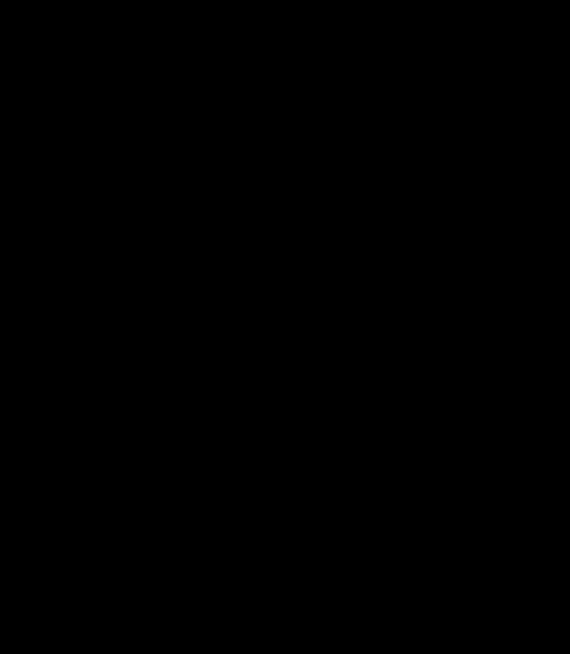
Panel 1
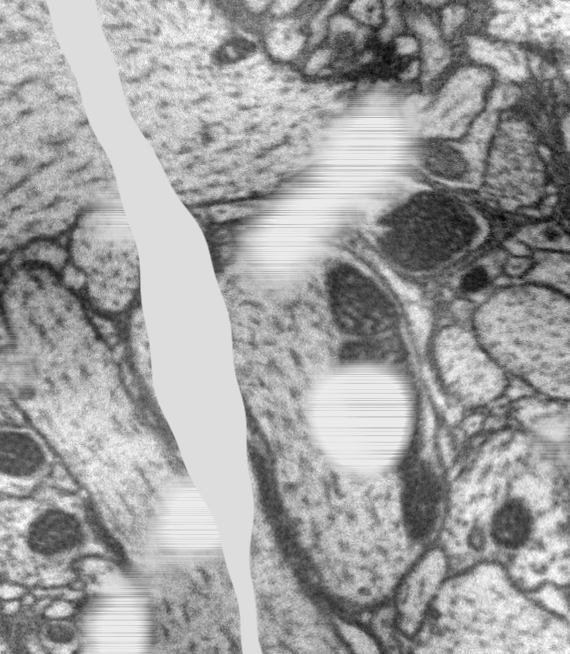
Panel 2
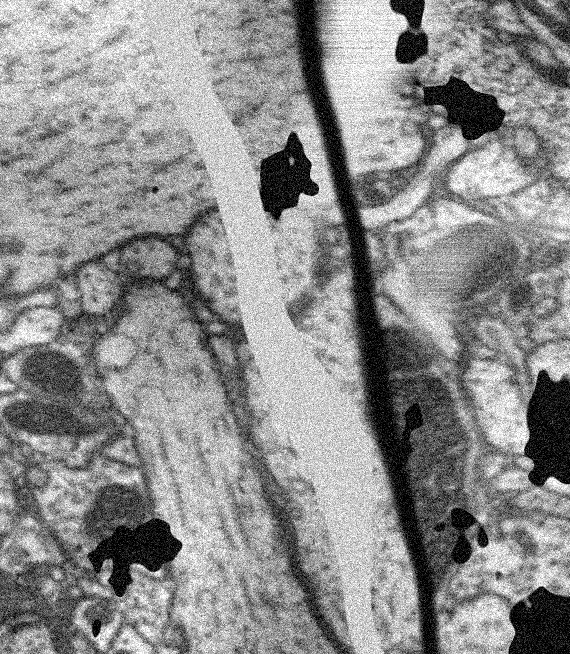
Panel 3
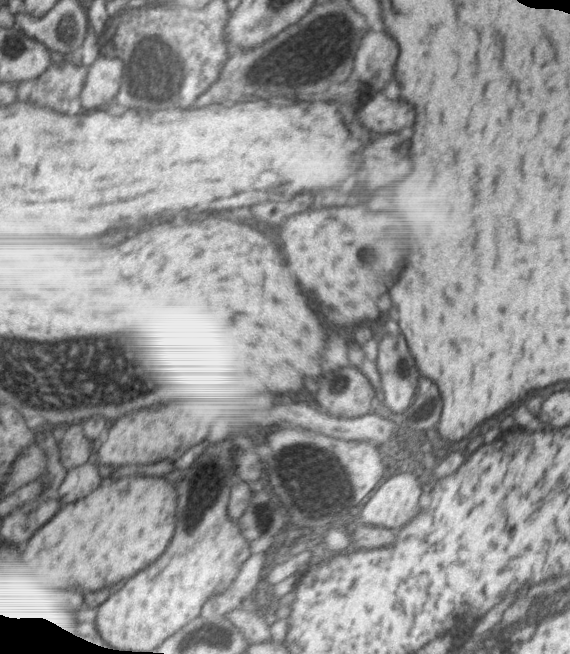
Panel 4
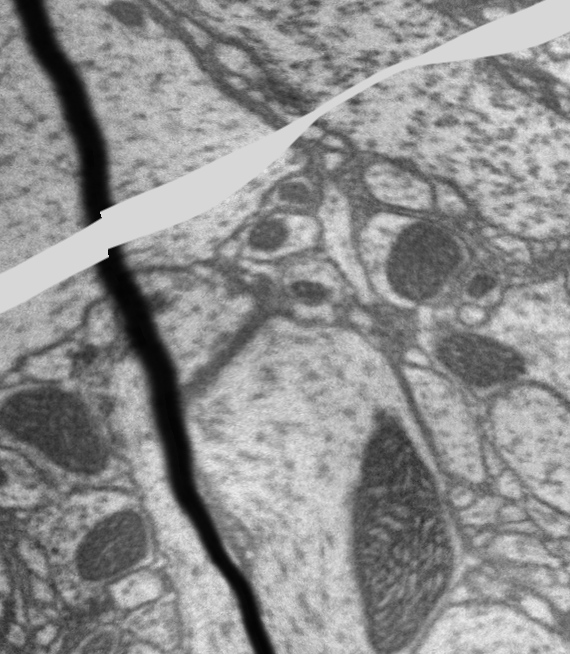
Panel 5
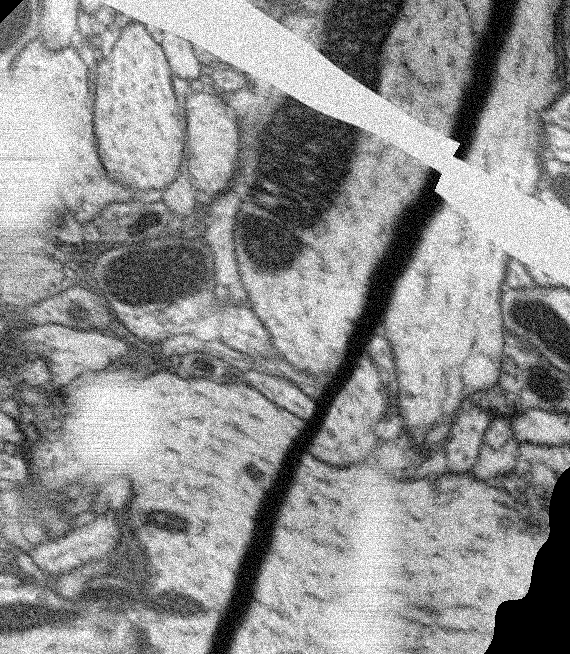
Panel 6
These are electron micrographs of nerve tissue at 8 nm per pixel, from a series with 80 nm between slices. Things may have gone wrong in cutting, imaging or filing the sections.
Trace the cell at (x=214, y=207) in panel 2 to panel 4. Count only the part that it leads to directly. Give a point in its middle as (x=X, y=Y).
(x=398, y=376)

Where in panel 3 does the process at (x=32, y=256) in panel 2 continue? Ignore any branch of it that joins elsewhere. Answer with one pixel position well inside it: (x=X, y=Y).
(x=157, y=260)

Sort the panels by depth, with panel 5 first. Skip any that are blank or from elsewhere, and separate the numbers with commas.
5, 4, 3, 6, 2

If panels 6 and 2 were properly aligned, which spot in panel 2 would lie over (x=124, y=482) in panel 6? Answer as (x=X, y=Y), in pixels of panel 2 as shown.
(x=277, y=66)

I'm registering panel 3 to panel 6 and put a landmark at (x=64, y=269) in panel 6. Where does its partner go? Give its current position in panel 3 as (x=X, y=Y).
(x=553, y=236)

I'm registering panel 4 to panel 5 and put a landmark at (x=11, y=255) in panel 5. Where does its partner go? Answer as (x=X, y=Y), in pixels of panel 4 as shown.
(x=458, y=63)

